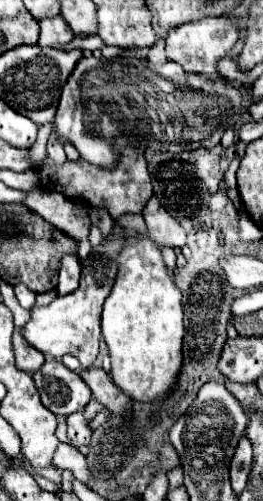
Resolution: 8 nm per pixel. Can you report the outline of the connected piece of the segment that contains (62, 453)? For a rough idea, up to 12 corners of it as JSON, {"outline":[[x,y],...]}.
{"outline":[[62,444],[52,462],[70,470],[86,484],[90,478],[86,458],[74,446]]}

